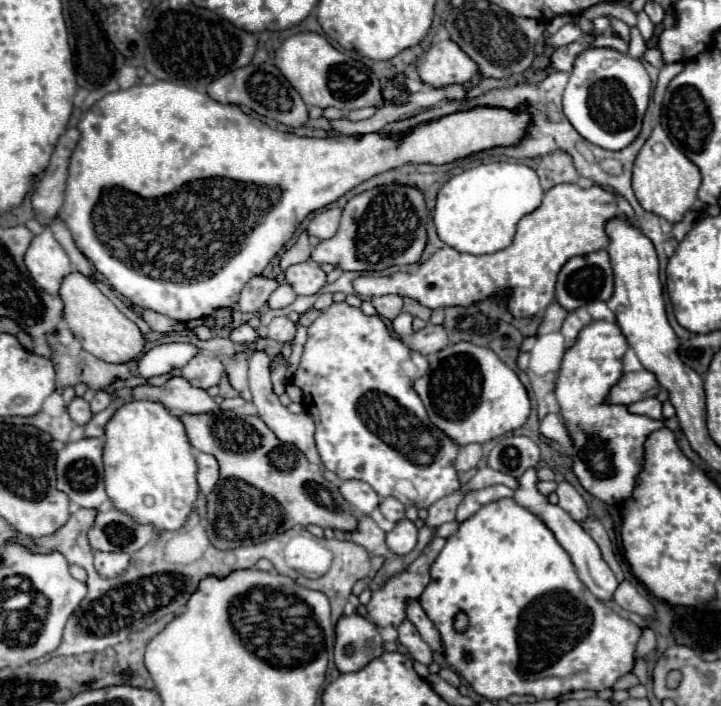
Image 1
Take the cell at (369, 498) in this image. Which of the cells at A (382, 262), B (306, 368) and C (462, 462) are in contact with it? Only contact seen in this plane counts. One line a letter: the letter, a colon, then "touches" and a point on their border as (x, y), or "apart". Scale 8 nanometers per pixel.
A: apart
B: touches (368, 485)
C: apart

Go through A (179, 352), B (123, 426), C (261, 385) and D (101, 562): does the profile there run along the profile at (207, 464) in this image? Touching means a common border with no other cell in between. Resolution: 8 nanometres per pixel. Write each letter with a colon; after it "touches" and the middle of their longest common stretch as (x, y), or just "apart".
A: apart
B: touches (197, 473)
C: apart
D: apart

